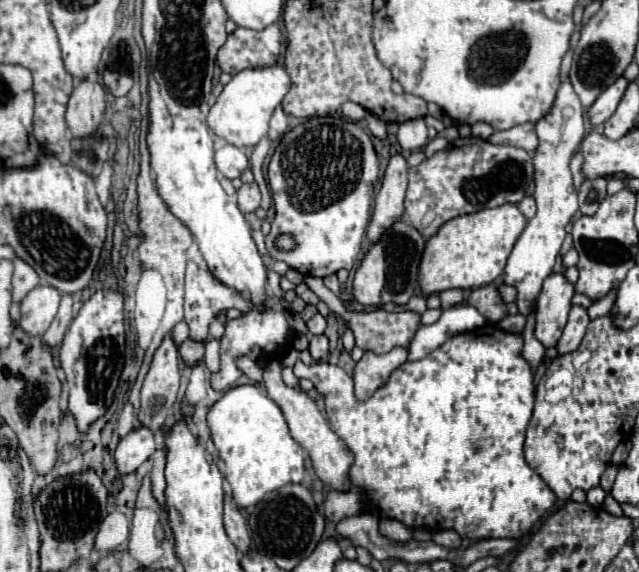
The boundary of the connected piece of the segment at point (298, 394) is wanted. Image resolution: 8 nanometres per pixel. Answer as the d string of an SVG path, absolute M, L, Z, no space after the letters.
M271 361L265 367L265 371L263 371L263 383L267 387L267 395L279 405L279 409L281 409L287 425L289 425L291 437L309 451L309 457L313 461L313 469L315 469L317 477L329 489L349 491L353 487L351 479L349 479L349 467L353 465L353 453L349 451L349 447L345 445L345 441L341 441L341 437L337 437L331 431L329 423L321 415L321 411L317 409L315 401L311 397L307 397L307 393L301 391L299 387L287 387L283 383L283 379L281 379L281 363L279 361Z

